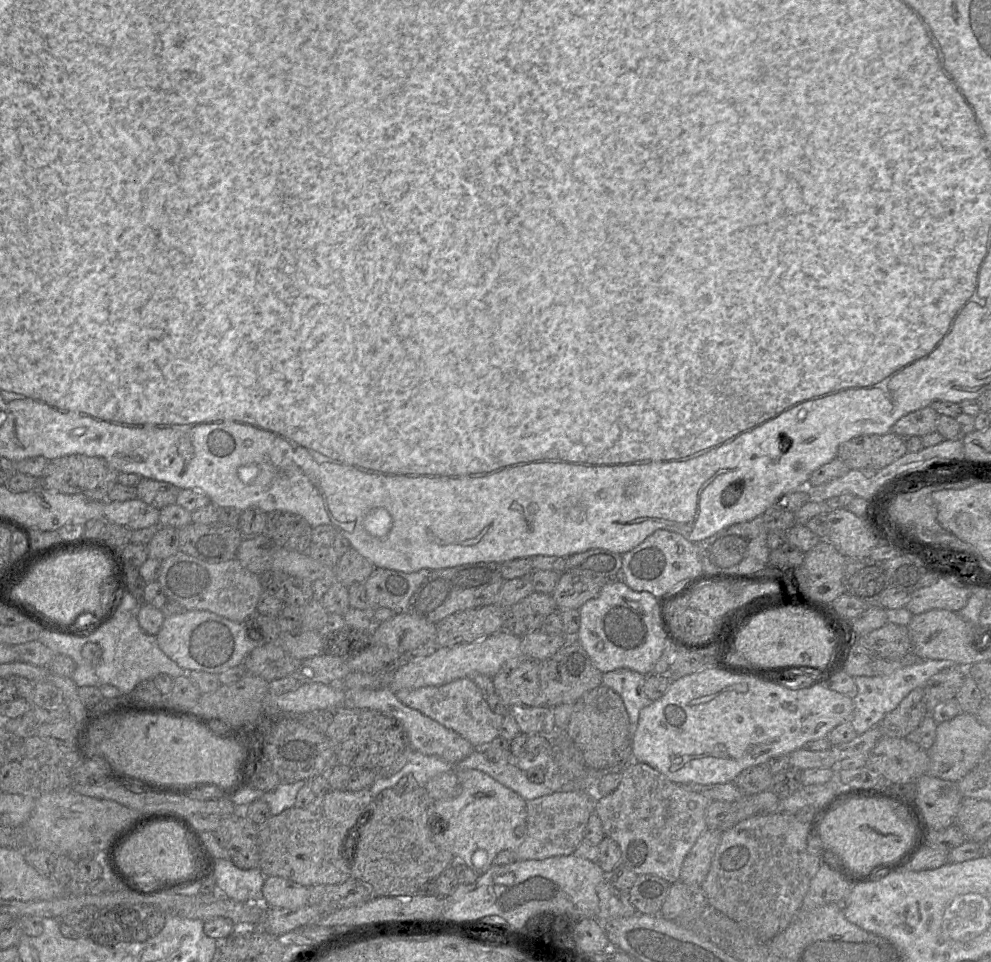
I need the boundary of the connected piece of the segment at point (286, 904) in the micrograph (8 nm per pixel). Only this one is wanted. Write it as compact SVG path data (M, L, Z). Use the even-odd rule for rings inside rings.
M266 877L260 904L265 907L299 909L308 905L308 887L283 877Z

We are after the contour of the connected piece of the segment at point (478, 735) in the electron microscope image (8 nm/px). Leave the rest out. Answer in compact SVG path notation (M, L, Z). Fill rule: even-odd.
M459 678L439 686L425 686L415 689L401 689L395 692L397 698L405 705L416 709L444 727L455 731L468 740L475 749L481 749L494 738L499 731L503 715L491 710L485 696L472 678Z

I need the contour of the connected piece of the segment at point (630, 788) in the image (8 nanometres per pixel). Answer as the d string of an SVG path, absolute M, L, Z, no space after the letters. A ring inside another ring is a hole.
M631 760L626 766L622 768L622 779L617 789L608 795L597 796L595 813L601 820L605 837L612 838L618 844L621 851L623 865L631 869L637 876L651 874L666 880L670 884L673 884L679 881L680 872L686 855L689 853L699 836L707 829L706 811L710 803L711 800L707 797L694 791L684 789L683 786L672 782L648 764Z

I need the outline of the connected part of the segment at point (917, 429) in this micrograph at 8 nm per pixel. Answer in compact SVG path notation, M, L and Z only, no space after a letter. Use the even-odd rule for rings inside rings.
M931 407L911 412L899 420L892 427L892 432L901 436L924 436L936 431L939 414Z

